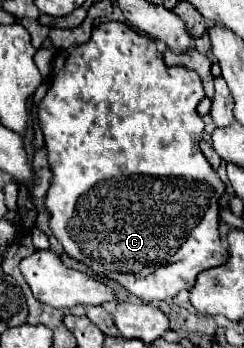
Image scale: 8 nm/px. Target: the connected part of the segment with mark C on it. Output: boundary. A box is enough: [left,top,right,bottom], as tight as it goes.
[37,21,227,303]

